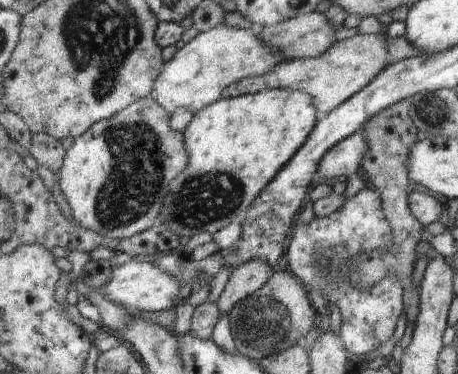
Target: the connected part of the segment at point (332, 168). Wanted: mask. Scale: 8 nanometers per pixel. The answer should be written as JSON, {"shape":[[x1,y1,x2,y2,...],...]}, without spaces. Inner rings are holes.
{"shape":[[356,130,352,135,341,139,336,145,332,145,322,155,322,159,316,165,316,171,320,178,324,177,324,179,338,177,338,175,348,177,356,172,358,165,360,166,366,149,368,149,368,145,364,141,362,130]]}

